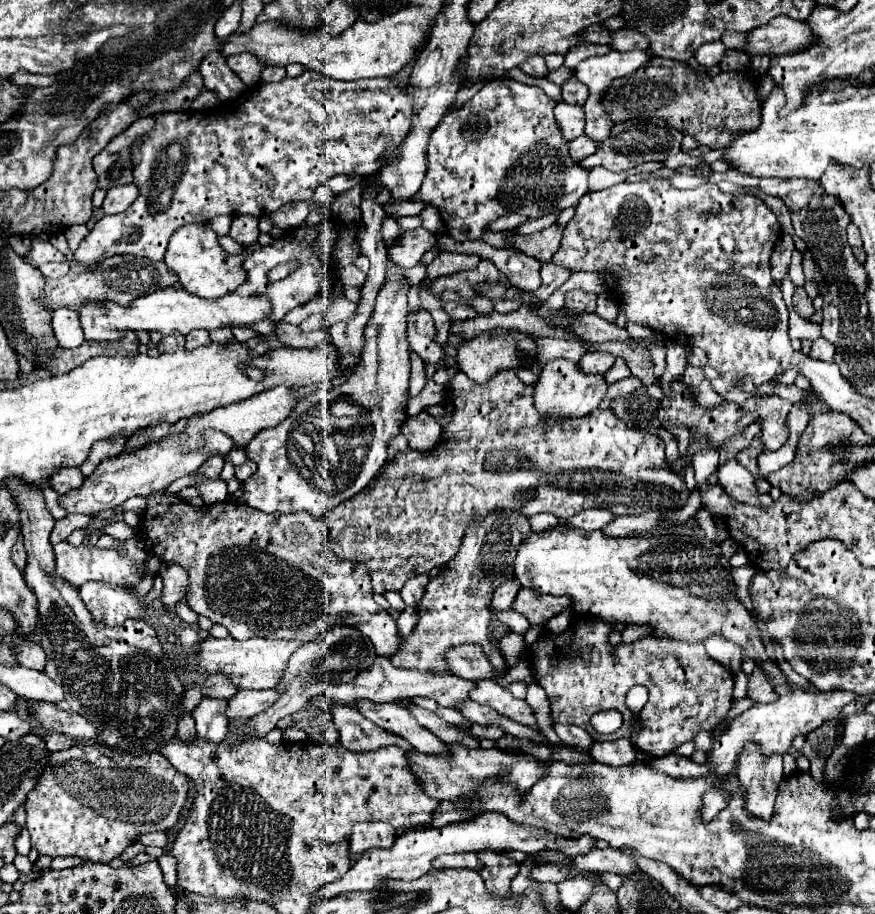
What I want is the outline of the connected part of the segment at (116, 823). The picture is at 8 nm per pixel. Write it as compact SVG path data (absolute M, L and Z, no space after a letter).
M79 744L79 746L73 746L73 748L67 748L67 750L61 750L61 752L51 752L49 758L47 758L47 772L43 772L43 776L39 776L39 784L35 784L37 788L31 790L27 795L25 802L25 808L27 808L27 830L31 834L31 842L33 842L33 848L37 848L41 854L49 854L49 856L79 856L79 858L85 858L85 860L93 860L93 862L109 862L113 858L119 858L121 852L133 844L137 840L137 836L145 834L145 832L155 832L155 830L169 830L175 826L175 822L179 820L179 814L181 814L181 808L187 800L187 790L189 790L189 784L187 784L187 776L183 776L181 772L177 772L171 762L161 756L159 752L143 752L143 756L135 756L131 752L119 752L117 748L107 748L103 744Z

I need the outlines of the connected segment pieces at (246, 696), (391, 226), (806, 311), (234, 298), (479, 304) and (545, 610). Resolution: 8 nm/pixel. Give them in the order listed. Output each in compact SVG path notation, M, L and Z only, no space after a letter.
M239 690L231 700L225 710L225 716L229 720L235 718L251 718L263 710L267 710L279 694L275 690Z
M385 216L383 222L381 222L383 244L385 244L387 248L391 248L391 244L397 242L399 234L401 234L401 228L399 228L399 224L397 224L397 218L393 218L393 216Z
M795 288L795 294L793 294L793 306L795 306L795 310L797 310L803 318L811 318L811 314L815 312L813 302L809 300L809 296L805 294L803 288Z
M165 288L165 290L157 290L155 294L133 300L129 306L113 304L111 300L83 304L83 308L79 308L79 318L81 318L83 332L85 332L85 340L111 342L111 340L121 340L123 332L127 332L127 330L133 330L133 332L157 330L163 336L167 336L167 334L187 336L191 330L197 330L197 328L215 330L215 328L223 328L227 324L251 326L253 322L265 320L269 312L271 312L271 302L263 296L243 298L237 294L227 294L223 298L209 300L209 298L199 298L195 294L189 294L187 290Z
M477 296L475 300L469 300L469 306L477 312L477 314L487 314L493 310L491 300L483 300L483 296Z
M521 588L513 610L523 614L531 624L543 626L545 622L549 622L553 616L557 616L563 608L569 608L571 602L567 596L547 596L541 592L533 592L531 588Z

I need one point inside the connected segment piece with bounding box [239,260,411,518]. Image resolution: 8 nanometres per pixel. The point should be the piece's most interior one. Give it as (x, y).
(302, 464)

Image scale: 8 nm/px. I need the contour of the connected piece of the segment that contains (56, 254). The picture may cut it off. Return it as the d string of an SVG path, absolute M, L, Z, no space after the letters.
M33 240L27 262L33 266L41 266L43 262L67 262L67 256L63 252L59 252L57 248L53 248L51 242Z

